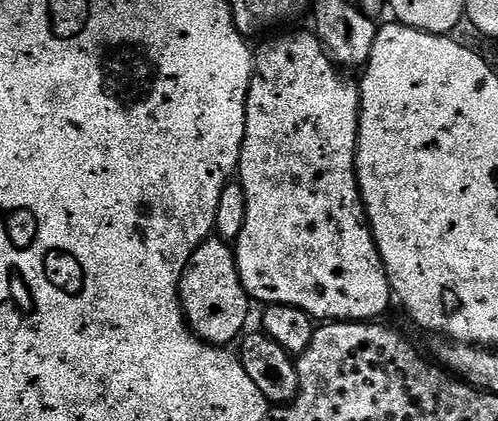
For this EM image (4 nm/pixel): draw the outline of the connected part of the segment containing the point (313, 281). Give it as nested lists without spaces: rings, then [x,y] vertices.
[[[307,30],[307,32],[290,32],[287,36],[278,36],[275,40],[270,40],[262,49],[257,49],[254,58],[254,70],[255,77],[250,82],[250,89],[248,90],[248,102],[246,103],[246,129],[244,130],[244,142],[242,143],[242,149],[240,150],[240,162],[238,163],[238,170],[236,173],[237,179],[242,185],[244,194],[248,198],[248,218],[244,218],[244,230],[240,230],[236,241],[236,247],[234,248],[234,257],[238,263],[238,273],[240,274],[240,282],[244,286],[247,296],[251,301],[262,303],[262,306],[269,306],[272,304],[287,304],[293,308],[299,308],[304,310],[315,321],[318,322],[374,322],[386,312],[386,307],[389,306],[390,300],[392,304],[392,289],[390,286],[390,280],[386,276],[386,268],[382,264],[382,255],[378,253],[378,247],[374,241],[374,233],[370,230],[370,222],[366,219],[366,208],[362,205],[362,191],[358,188],[358,170],[356,167],[356,157],[358,155],[358,113],[360,111],[360,88],[357,83],[354,84],[350,80],[345,80],[339,69],[336,67],[333,60],[326,55],[326,50],[322,46],[321,40],[313,31]]]

